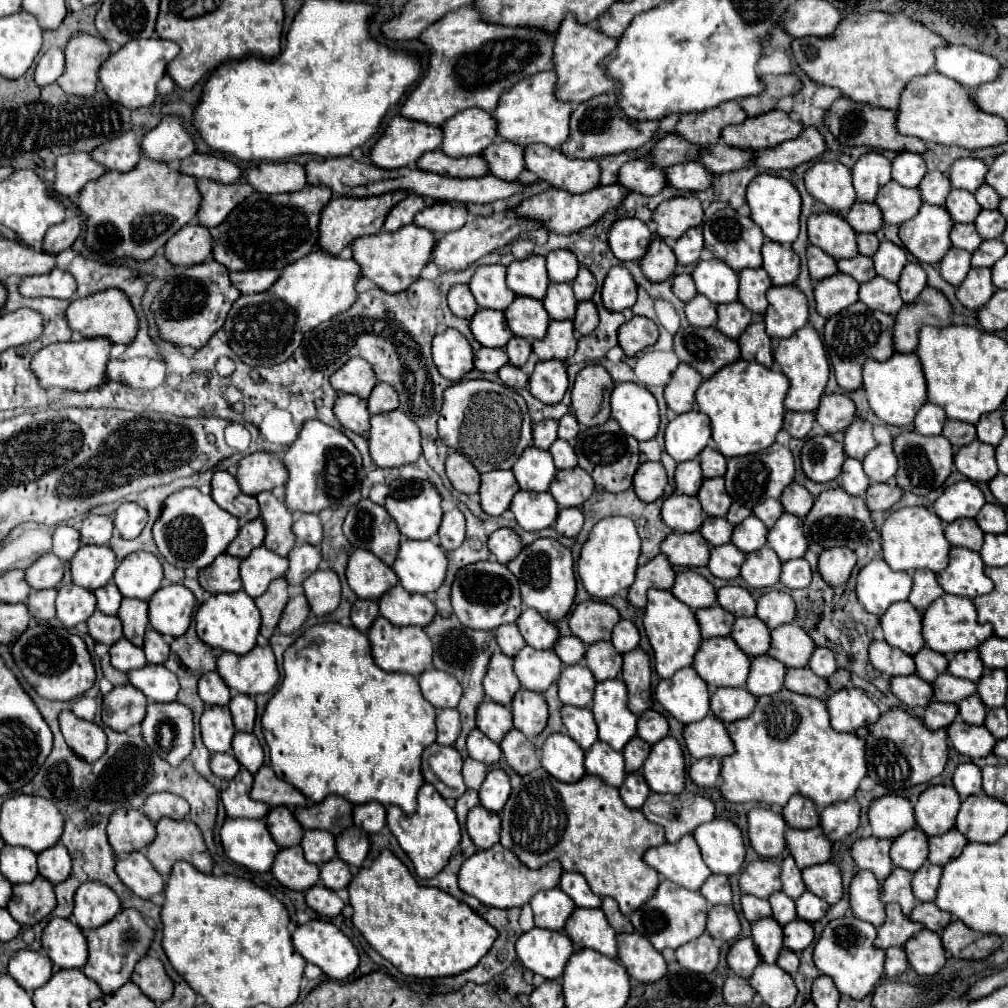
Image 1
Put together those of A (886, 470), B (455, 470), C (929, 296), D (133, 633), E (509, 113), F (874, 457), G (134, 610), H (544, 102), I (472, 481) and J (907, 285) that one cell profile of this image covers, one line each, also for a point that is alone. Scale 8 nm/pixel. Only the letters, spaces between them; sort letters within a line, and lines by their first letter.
A F
B I
C
D G
E H
J

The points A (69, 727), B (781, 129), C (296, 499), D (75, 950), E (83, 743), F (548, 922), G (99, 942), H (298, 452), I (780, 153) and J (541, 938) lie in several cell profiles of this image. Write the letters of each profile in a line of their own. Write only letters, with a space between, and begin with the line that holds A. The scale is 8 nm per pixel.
A E
B
C H
D
F
G
I
J

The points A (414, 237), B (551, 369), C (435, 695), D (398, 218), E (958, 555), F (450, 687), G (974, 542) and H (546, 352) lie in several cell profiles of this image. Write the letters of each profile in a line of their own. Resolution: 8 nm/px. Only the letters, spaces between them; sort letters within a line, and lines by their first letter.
A
B
C F
D
E
G
H

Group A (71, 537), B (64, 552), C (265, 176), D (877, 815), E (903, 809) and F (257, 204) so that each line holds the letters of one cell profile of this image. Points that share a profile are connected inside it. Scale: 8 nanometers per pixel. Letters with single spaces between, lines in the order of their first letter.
A B
C
D E
F

